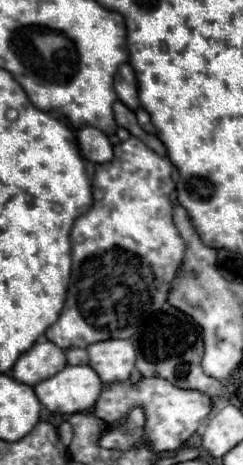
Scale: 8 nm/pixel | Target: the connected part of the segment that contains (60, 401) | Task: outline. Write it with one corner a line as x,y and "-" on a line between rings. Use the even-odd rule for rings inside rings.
66,365
52,379
44,379
34,387
40,403
62,415
82,413
94,407
102,389
102,381
88,365

